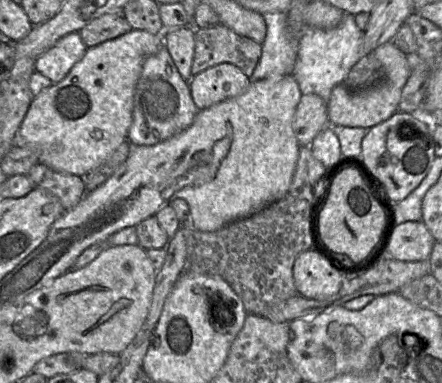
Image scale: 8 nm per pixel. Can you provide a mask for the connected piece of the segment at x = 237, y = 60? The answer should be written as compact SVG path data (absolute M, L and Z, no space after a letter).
M218 24L210 28L195 29L192 76L209 67L230 63L250 77L261 57L261 44L236 34Z

